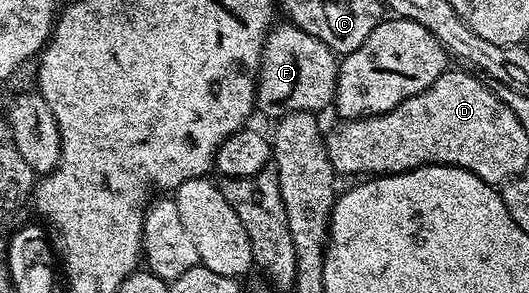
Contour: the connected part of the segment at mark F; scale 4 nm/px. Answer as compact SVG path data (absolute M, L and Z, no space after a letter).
M285 21L274 26L265 36L265 44L261 50L261 68L257 71L258 112L265 115L280 116L291 111L321 110L332 104L337 88L338 56L319 37L311 37L311 33L303 33L295 24Z

